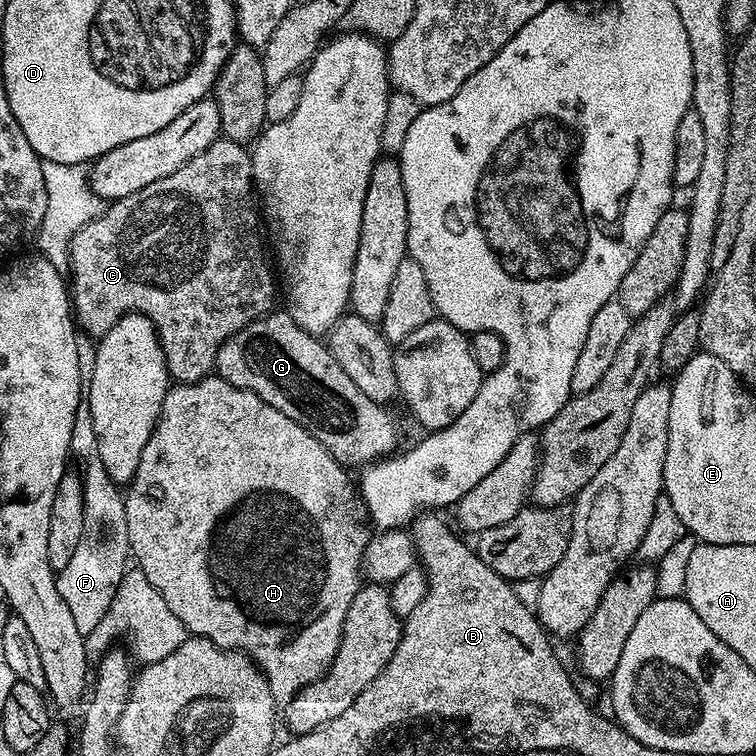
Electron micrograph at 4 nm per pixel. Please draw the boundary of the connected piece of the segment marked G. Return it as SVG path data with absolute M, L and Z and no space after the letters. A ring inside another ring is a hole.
M273 310L266 316L259 316L254 322L226 338L226 342L222 342L222 346L216 351L214 372L226 382L258 394L262 402L274 406L274 410L282 410L286 418L294 418L294 422L314 434L314 438L318 438L318 442L322 442L322 446L330 450L339 464L367 466L387 457L395 449L392 447L396 444L396 424L388 413L389 409L366 398L366 394L362 394L362 390L358 390L358 386L350 382L346 370L338 366L327 343L302 330L302 326L294 322L287 310Z

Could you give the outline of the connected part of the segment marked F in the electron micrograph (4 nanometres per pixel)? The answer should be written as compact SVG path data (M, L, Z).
M82 402L78 406L76 411L76 421L74 422L74 430L72 431L72 437L70 438L70 456L73 461L77 460L80 463L80 468L78 467L79 475L82 477L84 482L84 519L89 525L92 524L101 524L104 527L104 545L99 548L96 544L88 544L89 542L82 542L78 546L78 550L74 550L74 558L70 558L70 562L61 570L60 573L57 573L56 577L56 589L63 598L63 601L66 602L66 606L70 609L70 614L72 614L72 619L77 629L87 638L89 634L94 630L94 626L98 626L98 622L102 622L102 618L106 614L106 610L110 606L110 602L114 598L116 593L116 587L119 586L121 578L124 577L126 571L126 565L124 565L124 559L127 561L130 556L130 549L128 547L128 535L126 534L126 510L124 509L124 496L122 495L121 489L118 487L115 482L110 478L110 474L106 474L106 470L102 466L102 458L98 458L98 438L94 434L94 426L92 425L92 419L90 418L90 410L88 409L87 403Z

